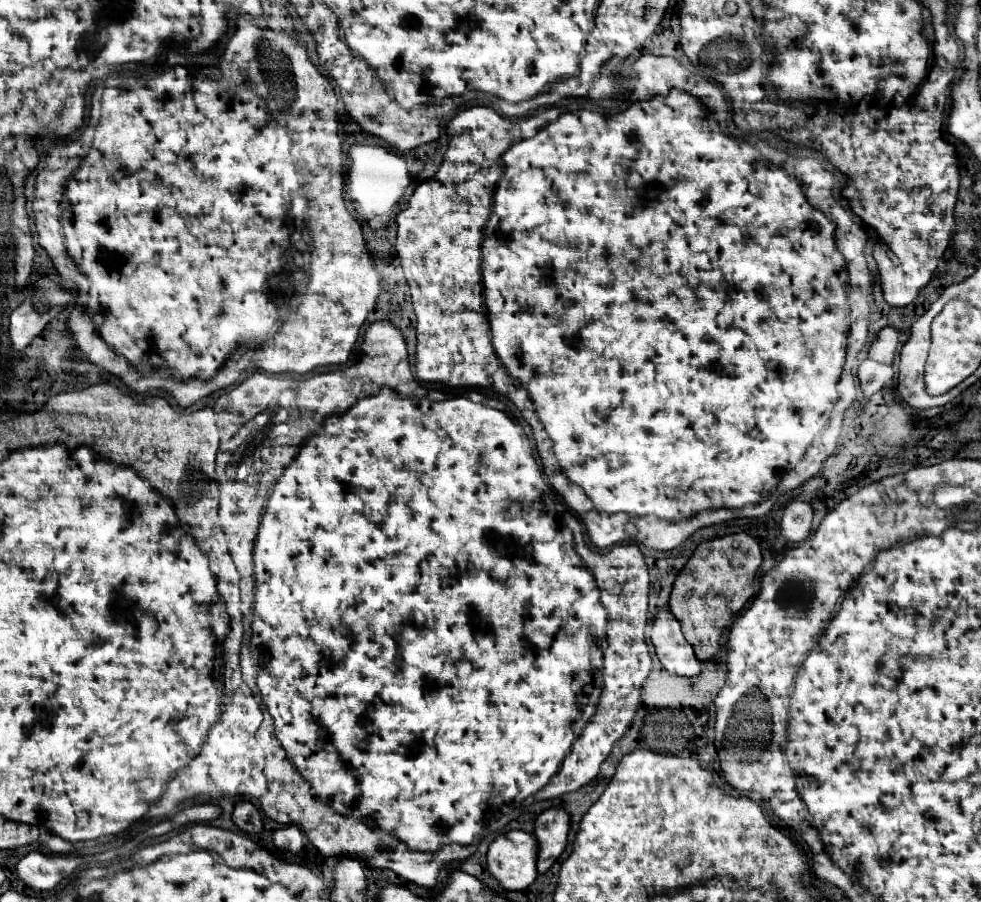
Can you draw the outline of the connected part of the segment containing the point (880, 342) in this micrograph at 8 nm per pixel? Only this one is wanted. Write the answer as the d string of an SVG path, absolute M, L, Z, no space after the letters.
M884 327L878 333L876 341L870 345L868 357L876 359L880 363L892 363L896 347L898 347L898 333L896 333L896 329L894 327Z

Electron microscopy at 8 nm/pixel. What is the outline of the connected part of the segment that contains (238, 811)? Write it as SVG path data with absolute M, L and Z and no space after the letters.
M240 801L240 803L236 803L234 813L232 813L232 821L238 825L240 831L244 831L244 833L248 833L248 835L258 835L258 833L262 833L262 829L264 829L260 811L258 811L250 801Z

